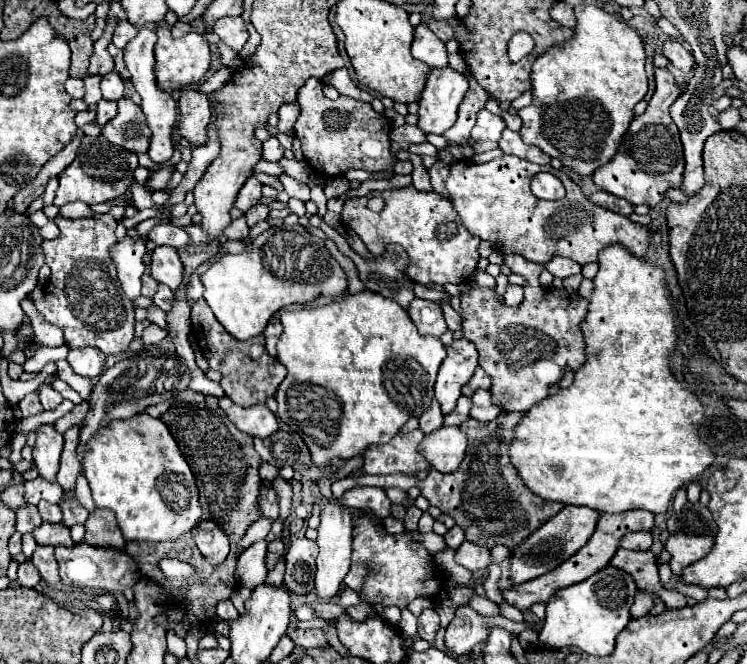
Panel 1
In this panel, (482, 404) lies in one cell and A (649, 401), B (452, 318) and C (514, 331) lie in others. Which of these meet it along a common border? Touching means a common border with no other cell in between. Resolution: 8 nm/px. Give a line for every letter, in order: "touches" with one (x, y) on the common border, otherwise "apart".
A: apart
B: apart
C: touches (492, 401)

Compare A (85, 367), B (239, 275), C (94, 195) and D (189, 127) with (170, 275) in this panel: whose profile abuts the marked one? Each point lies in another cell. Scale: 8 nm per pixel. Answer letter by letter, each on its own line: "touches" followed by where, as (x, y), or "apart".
A: apart
B: apart
C: apart
D: apart

